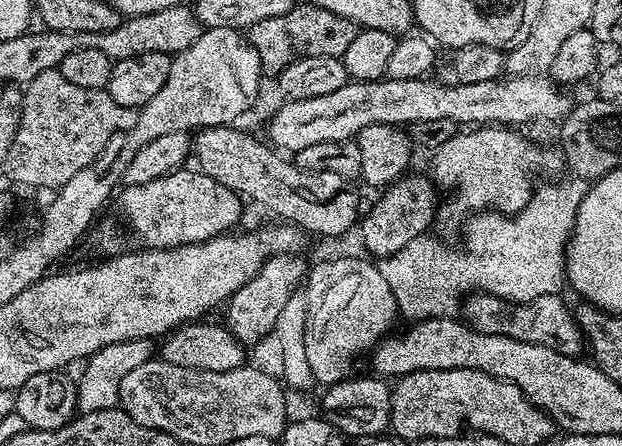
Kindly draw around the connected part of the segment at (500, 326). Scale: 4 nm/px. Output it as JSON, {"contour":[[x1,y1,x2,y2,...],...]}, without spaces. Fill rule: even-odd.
{"contour":[[475,292,464,300,465,323,480,334,500,334,504,338,516,338,516,342,532,342,548,346,565,356,581,357,584,352,584,337,578,329,578,321,572,308,562,301,561,295,541,296,523,304,511,304,509,300,487,292]]}

